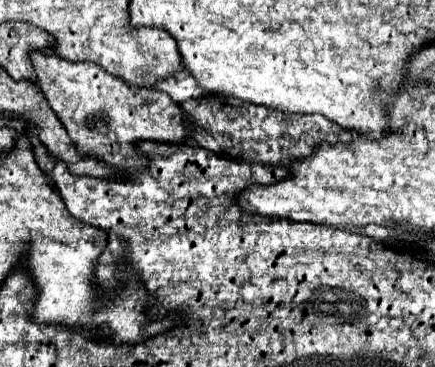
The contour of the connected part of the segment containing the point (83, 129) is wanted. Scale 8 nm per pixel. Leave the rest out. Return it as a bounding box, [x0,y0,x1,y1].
[32,52,192,170]

